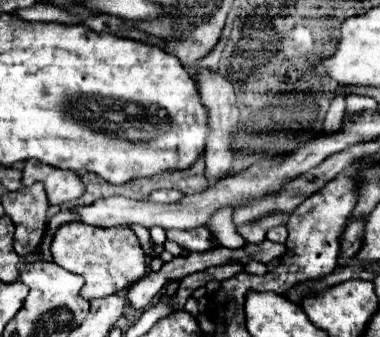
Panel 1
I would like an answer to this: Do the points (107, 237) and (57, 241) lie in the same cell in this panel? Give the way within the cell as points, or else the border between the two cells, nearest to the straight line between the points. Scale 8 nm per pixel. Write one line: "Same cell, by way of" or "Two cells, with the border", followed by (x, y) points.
Same cell, by way of (76, 246)

